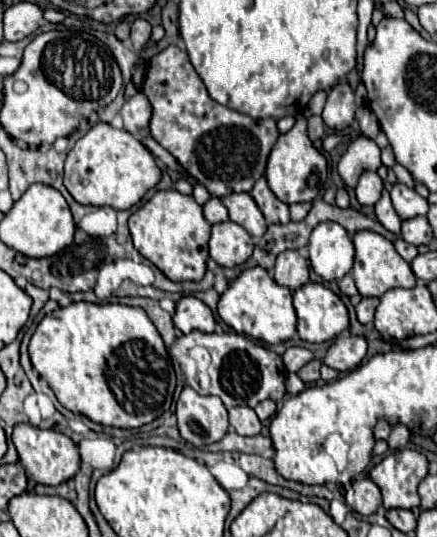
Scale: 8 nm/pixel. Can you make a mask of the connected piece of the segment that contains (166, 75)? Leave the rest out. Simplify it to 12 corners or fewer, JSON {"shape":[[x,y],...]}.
{"shape":[[188,54],[146,64],[152,138],[218,198],[252,190],[278,140],[212,100]]}

